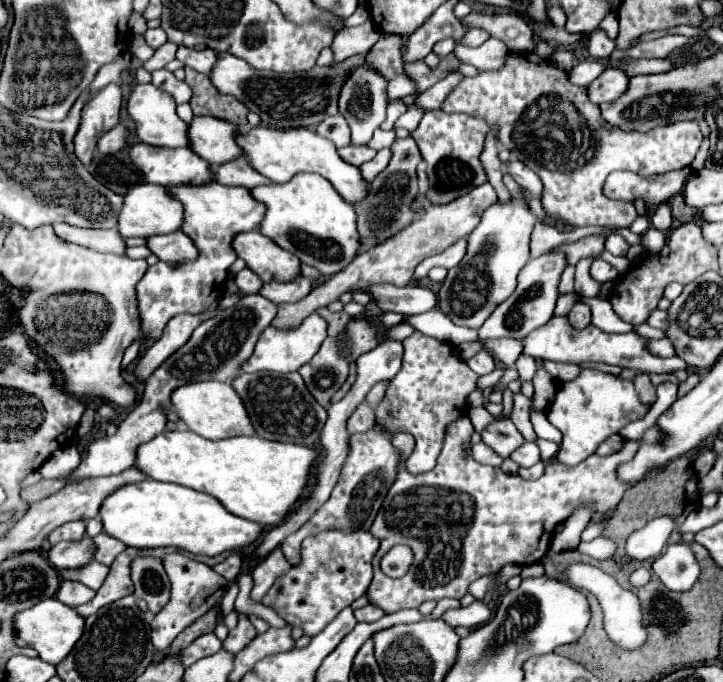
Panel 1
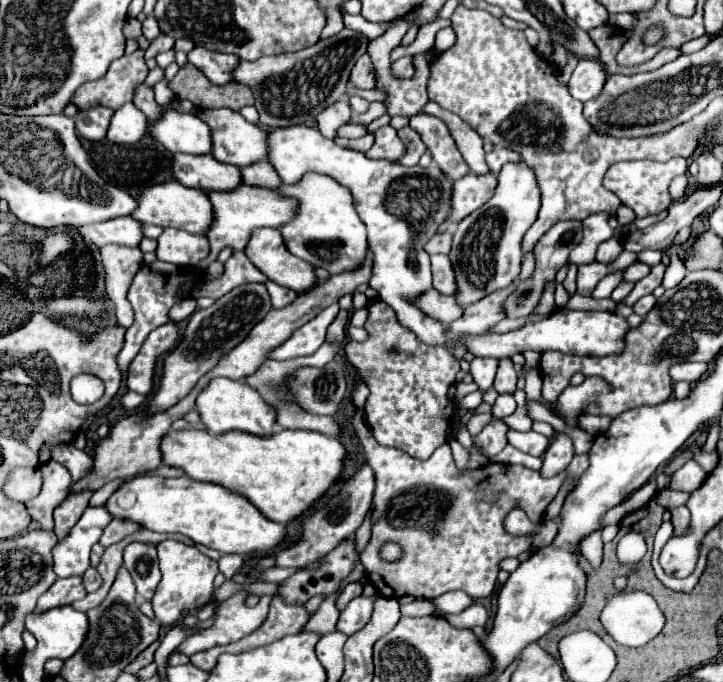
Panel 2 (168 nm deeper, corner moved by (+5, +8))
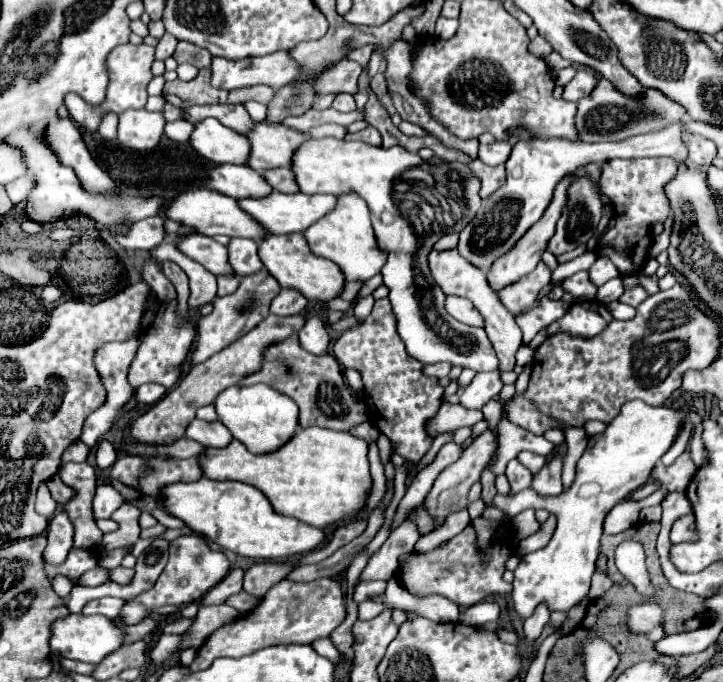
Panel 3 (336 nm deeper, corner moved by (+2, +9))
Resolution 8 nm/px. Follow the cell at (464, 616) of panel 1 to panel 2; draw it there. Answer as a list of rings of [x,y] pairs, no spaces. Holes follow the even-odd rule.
[[[473,603],[471,607],[467,607],[465,611],[461,613],[449,613],[449,615],[443,615],[447,619],[449,625],[453,627],[475,627],[475,625],[485,625],[489,615],[487,615],[487,609],[481,605],[481,603]]]

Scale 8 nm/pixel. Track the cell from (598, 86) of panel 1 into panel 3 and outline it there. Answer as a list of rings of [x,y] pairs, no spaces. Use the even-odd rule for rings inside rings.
[[[580,68],[580,70],[576,72],[576,76],[564,86],[562,98],[576,102],[578,98],[584,98],[584,94],[590,94],[594,86],[596,86],[596,76],[594,76],[594,72],[588,70],[588,68]]]

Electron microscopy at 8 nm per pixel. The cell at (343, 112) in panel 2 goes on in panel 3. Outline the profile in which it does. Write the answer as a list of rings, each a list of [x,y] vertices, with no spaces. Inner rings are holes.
[[[338,94],[338,96],[334,98],[334,104],[332,104],[332,108],[340,110],[340,112],[352,112],[352,110],[356,110],[354,96],[350,96],[350,94]]]

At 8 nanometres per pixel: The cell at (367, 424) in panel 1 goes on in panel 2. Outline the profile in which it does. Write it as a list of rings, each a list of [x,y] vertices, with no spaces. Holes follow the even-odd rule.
[[[361,409],[355,411],[351,419],[351,427],[359,439],[359,443],[365,449],[365,459],[375,471],[375,497],[373,497],[373,513],[371,513],[371,539],[367,547],[361,553],[361,563],[365,567],[367,579],[375,585],[379,595],[383,597],[403,597],[403,595],[423,595],[429,599],[435,599],[447,591],[461,589],[473,599],[489,597],[497,583],[499,573],[499,561],[505,557],[519,557],[521,553],[529,551],[533,545],[533,535],[523,537],[511,537],[503,531],[503,517],[511,509],[523,509],[527,517],[537,525],[543,521],[547,505],[557,497],[561,485],[571,479],[573,487],[577,485],[579,477],[589,467],[589,455],[575,455],[573,463],[567,471],[555,475],[555,477],[541,477],[539,471],[525,469],[521,465],[501,465],[501,463],[487,463],[479,469],[463,469],[459,471],[455,463],[451,461],[451,449],[449,445],[441,445],[435,449],[435,453],[427,459],[415,459],[407,455],[405,451],[397,447],[385,447],[379,445],[373,437],[373,431],[369,429],[365,415]],[[383,541],[401,541],[403,543],[403,559],[397,563],[385,563],[379,559],[379,547]]]

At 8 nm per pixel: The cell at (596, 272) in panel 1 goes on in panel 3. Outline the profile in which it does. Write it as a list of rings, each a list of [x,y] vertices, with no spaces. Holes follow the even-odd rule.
[[[576,272],[568,278],[564,278],[560,282],[562,290],[572,294],[574,298],[580,298],[580,296],[588,296],[588,298],[594,298],[596,296],[596,286],[592,286],[588,282],[588,272]]]

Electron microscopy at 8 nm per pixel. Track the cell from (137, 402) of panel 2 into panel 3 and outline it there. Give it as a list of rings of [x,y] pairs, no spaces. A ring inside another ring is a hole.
[[[144,384],[138,388],[138,402],[156,404],[166,394],[166,388],[160,384]]]

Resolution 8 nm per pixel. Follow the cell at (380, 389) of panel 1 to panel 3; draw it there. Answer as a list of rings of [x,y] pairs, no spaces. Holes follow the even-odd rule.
[[[345,369],[344,377],[346,383],[350,386],[355,394],[362,391],[364,386],[362,382],[361,375],[358,371],[354,369]]]

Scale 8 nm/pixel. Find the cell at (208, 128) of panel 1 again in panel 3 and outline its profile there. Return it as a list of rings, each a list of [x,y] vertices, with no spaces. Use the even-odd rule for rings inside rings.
[[[258,124],[248,134],[248,140],[252,146],[248,166],[262,174],[270,168],[292,166],[292,156],[308,140],[308,134],[284,126]]]

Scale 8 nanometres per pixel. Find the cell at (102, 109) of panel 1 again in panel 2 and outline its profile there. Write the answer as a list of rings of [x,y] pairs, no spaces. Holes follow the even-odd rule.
[[[103,105],[77,111],[75,131],[79,137],[83,137],[87,141],[101,141],[107,133],[111,117],[113,117],[113,109],[103,107]]]

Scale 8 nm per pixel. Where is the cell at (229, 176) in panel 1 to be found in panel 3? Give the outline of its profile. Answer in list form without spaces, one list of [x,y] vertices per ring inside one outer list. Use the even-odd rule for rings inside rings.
[[[278,168],[278,170],[266,170],[264,178],[270,182],[270,186],[278,192],[286,192],[286,194],[296,194],[298,186],[296,186],[296,176],[290,168]]]

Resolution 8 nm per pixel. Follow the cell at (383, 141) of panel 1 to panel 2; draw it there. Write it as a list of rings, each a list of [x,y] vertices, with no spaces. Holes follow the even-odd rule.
[[[349,123],[349,125],[341,127],[341,131],[339,131],[339,137],[357,139],[357,137],[363,137],[363,135],[367,135],[367,133],[369,133],[369,131],[367,131],[367,125],[363,125],[363,123]]]

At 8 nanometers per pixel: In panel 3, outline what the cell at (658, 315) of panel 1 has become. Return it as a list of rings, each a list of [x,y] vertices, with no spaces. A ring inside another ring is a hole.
[[[634,286],[634,288],[626,288],[624,294],[620,296],[620,302],[626,302],[630,306],[638,306],[644,298],[648,298],[646,290],[642,286]]]

